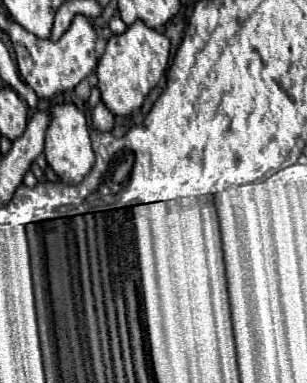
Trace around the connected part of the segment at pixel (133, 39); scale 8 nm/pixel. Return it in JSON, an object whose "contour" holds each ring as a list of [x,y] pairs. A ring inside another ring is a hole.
{"contour":[[[136,20],[126,28],[124,34],[112,36],[106,44],[102,58],[98,60],[98,88],[102,102],[116,116],[128,116],[132,110],[140,108],[148,92],[162,80],[168,66],[170,40],[158,30],[146,26],[142,20]]]}

